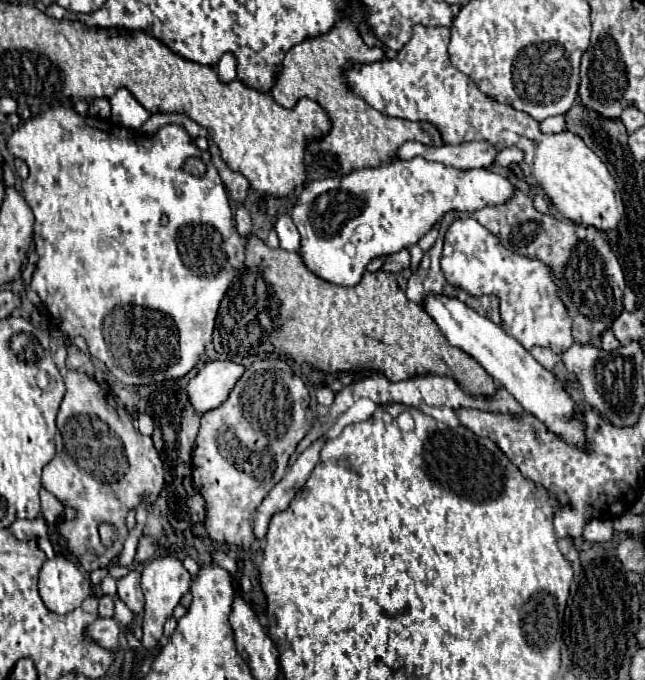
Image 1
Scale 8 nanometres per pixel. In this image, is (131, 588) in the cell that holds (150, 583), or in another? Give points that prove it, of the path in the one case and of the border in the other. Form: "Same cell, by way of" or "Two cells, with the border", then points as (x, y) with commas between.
Two cells, with the border (140, 569), (142, 572), (141, 589), (143, 590), (145, 598), (144, 612), (142, 612), (140, 616)

